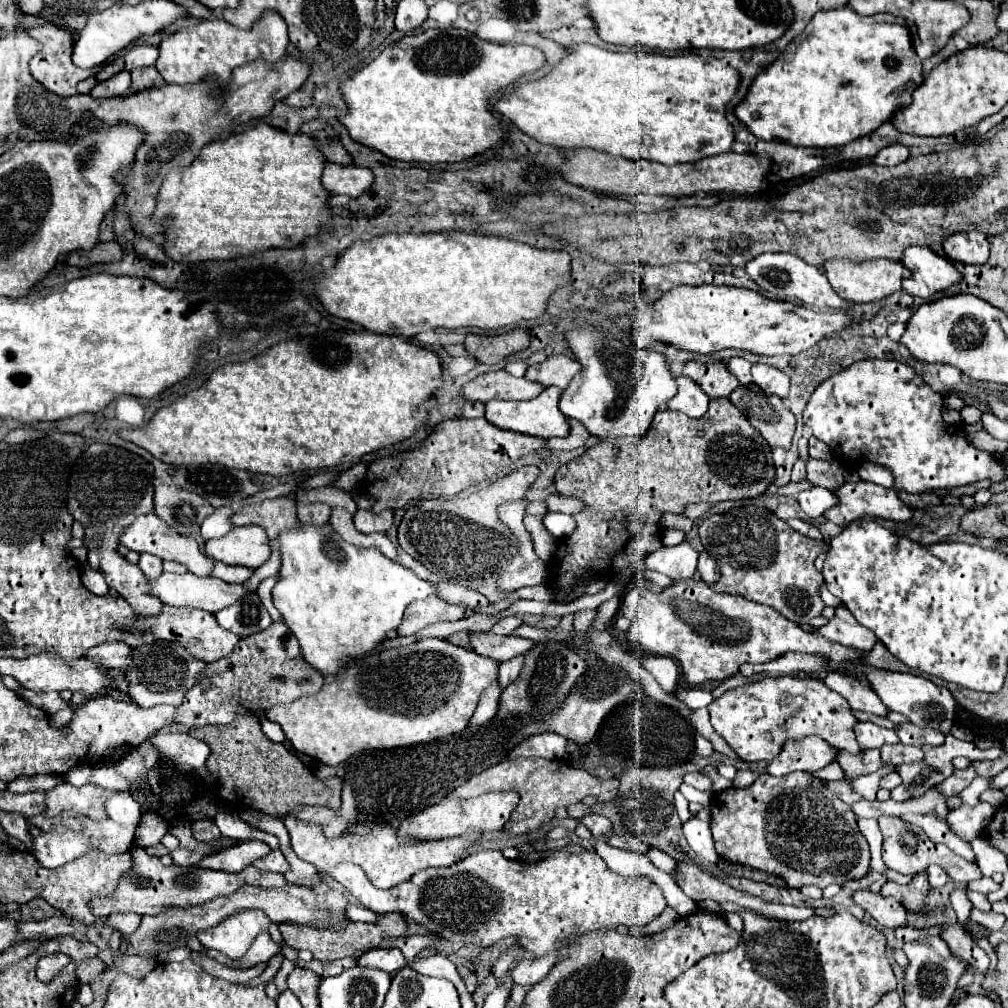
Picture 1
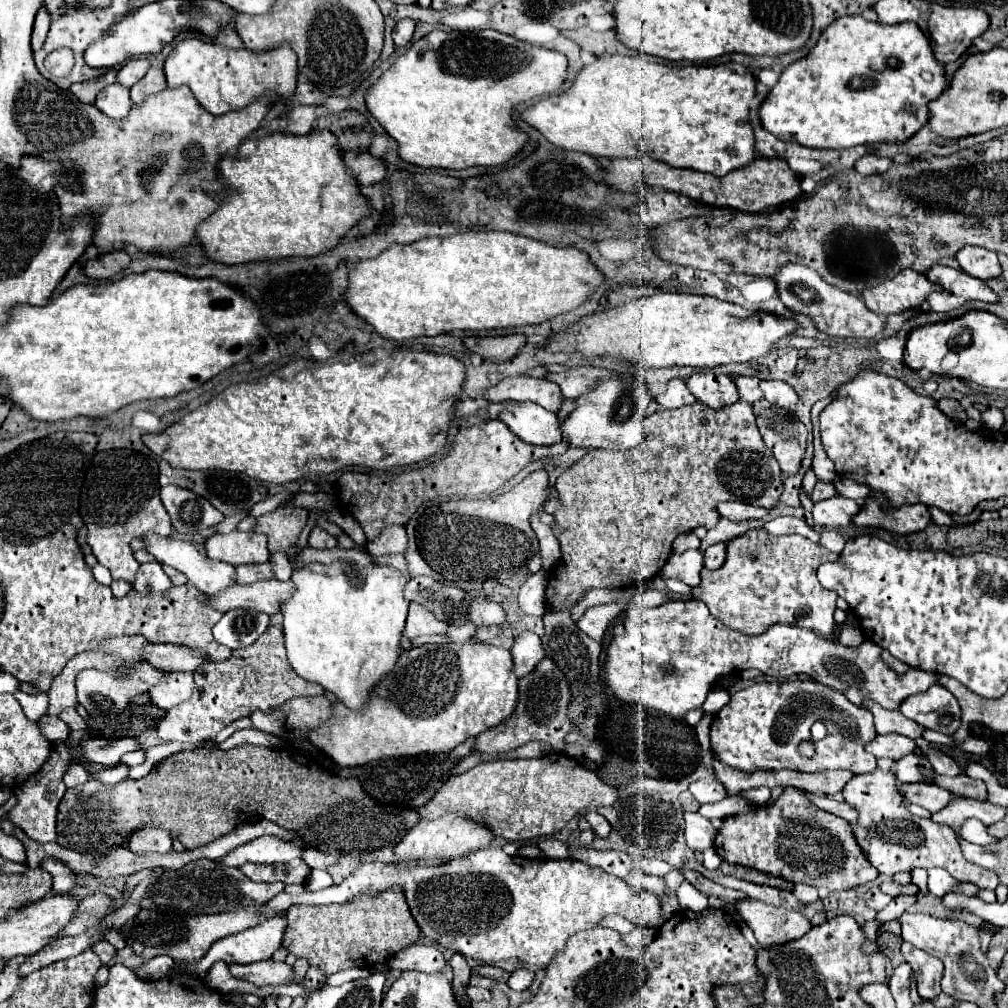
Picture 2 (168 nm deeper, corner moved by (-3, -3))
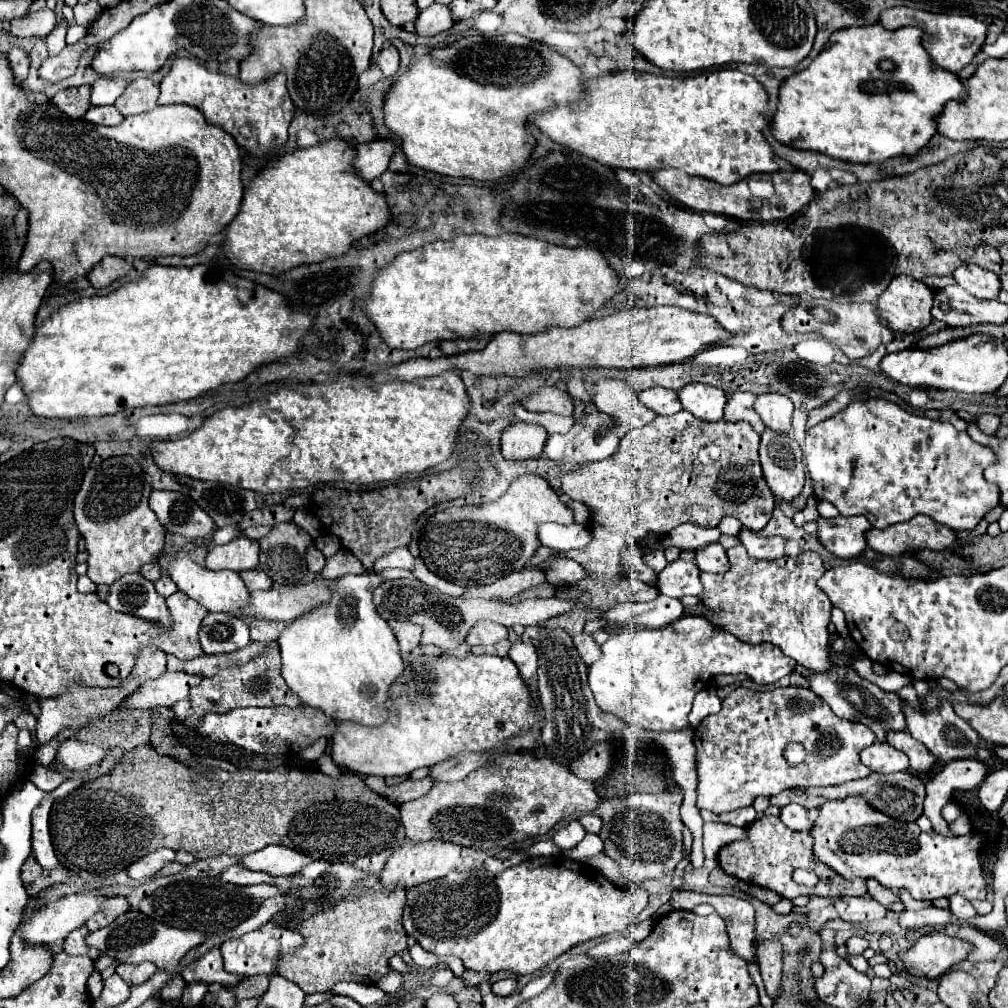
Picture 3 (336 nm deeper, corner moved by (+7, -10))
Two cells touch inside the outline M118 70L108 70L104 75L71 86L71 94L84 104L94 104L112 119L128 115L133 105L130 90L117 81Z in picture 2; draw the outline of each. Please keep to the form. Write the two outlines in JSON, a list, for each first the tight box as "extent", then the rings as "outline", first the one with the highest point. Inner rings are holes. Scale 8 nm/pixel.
[{"extent":[71,70,118,104],"outline":[[[108,70],[104,75],[99,76],[99,78],[94,78],[93,80],[88,80],[86,82],[79,82],[71,86],[71,94],[78,98],[80,102],[84,104],[93,104],[96,100],[96,96],[100,93],[106,86],[113,84],[117,81],[118,70]]]},{"extent":[93,81,133,119],"outline":[[[118,81],[109,84],[98,93],[93,104],[112,119],[124,118],[133,105],[130,90]]]}]

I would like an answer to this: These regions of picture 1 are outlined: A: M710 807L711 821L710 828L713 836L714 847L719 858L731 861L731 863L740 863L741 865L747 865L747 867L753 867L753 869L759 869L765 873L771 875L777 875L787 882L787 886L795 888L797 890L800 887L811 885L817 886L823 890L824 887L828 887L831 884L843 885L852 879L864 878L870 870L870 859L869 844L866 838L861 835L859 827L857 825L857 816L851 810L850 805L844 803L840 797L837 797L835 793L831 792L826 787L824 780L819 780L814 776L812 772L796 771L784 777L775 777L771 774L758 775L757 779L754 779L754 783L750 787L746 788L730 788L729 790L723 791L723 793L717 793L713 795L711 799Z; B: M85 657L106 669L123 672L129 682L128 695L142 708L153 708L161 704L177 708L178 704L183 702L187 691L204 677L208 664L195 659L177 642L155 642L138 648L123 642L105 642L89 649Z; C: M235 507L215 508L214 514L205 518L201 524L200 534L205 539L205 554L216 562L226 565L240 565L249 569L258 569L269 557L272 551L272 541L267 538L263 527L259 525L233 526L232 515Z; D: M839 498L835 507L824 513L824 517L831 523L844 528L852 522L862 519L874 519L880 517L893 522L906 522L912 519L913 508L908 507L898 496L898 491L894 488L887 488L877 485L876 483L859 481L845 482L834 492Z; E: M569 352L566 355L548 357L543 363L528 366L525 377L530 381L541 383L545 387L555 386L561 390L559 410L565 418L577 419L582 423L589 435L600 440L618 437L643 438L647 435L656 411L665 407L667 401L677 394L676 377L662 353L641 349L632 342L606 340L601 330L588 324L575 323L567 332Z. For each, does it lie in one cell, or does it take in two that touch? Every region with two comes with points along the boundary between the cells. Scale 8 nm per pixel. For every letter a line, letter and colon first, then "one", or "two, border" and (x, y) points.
A: one
B: two, border (134, 648), (131, 664), (123, 672)
C: two, border (234, 526), (221, 536), (208, 538), (205, 541)
D: one
E: two, border (569, 352), (581, 367), (562, 392)

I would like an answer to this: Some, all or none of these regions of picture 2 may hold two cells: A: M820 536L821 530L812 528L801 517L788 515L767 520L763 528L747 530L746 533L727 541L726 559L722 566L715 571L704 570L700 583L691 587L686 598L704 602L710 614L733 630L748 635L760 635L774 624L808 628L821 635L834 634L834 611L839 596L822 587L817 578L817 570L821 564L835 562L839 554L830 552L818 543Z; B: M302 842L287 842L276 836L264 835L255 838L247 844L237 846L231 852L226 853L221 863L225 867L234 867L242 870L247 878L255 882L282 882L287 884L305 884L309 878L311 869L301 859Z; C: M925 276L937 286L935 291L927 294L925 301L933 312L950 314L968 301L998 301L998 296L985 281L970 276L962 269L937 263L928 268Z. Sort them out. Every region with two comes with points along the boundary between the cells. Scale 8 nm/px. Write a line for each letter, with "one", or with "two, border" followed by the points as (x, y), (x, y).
A: two, border (763, 528), (773, 535), (799, 533), (817, 543)
B: two, border (300, 858), (290, 859), (283, 863), (247, 862), (238, 868)
C: one

